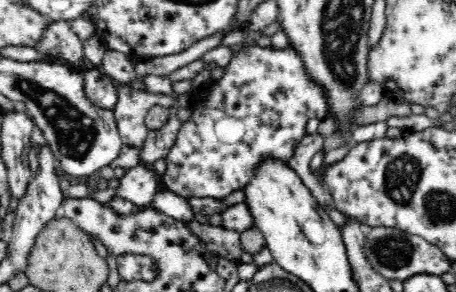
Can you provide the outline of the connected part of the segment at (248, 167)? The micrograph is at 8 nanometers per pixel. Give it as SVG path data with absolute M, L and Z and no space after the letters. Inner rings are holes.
M289 44L282 49L257 45L242 47L231 57L218 81L210 81L207 87L189 91L184 96L189 99L191 116L182 122L175 144L164 158L166 170L162 180L168 190L186 199L223 199L233 191L240 192L249 184L263 160L276 158L288 162L299 140L308 134L305 131L307 120L317 118L322 121L327 117L324 89L307 75L299 51Z

